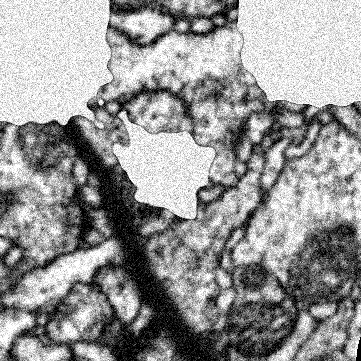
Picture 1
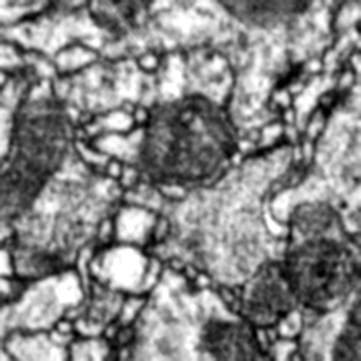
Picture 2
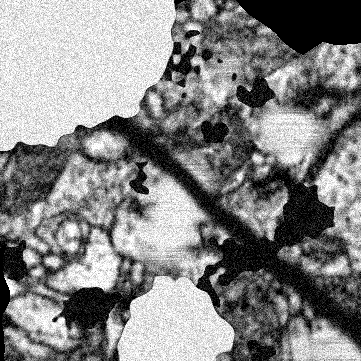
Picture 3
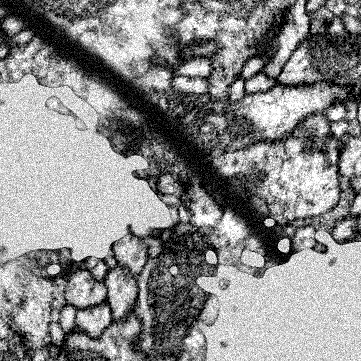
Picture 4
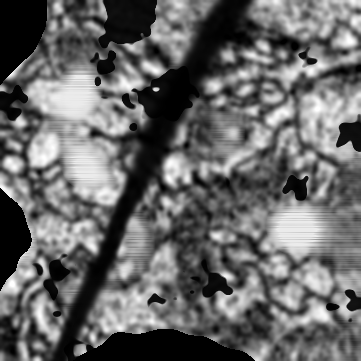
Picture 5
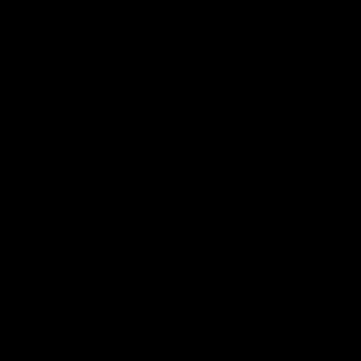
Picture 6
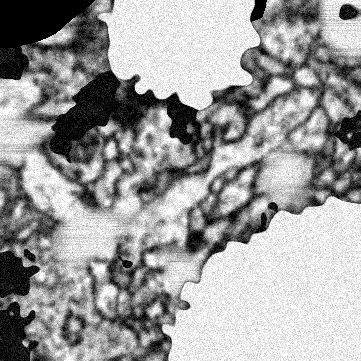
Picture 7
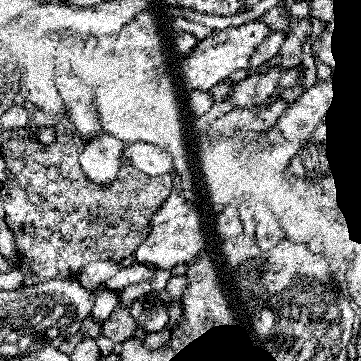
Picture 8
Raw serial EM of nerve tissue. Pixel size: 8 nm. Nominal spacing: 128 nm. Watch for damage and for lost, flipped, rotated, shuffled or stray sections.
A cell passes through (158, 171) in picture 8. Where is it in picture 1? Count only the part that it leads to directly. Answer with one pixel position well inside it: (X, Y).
(39, 287)

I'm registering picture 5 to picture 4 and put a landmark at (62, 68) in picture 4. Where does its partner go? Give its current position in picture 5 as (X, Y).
(347, 93)

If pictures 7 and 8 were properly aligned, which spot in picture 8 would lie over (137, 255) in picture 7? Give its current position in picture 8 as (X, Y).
(140, 159)

